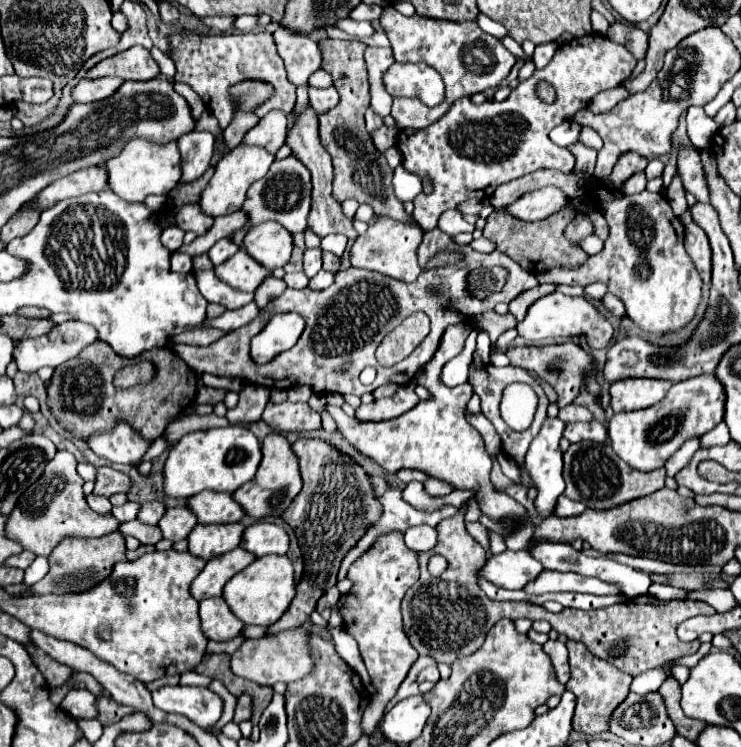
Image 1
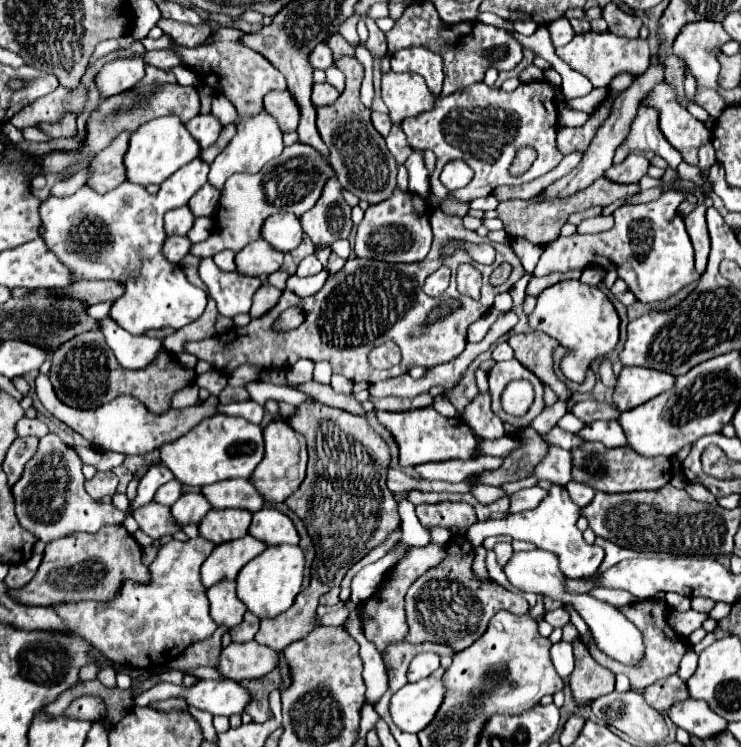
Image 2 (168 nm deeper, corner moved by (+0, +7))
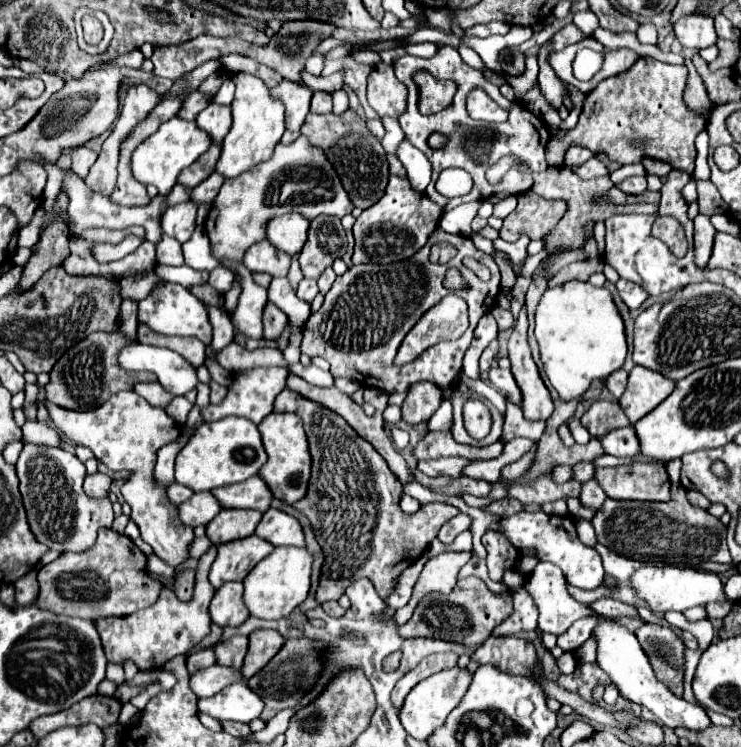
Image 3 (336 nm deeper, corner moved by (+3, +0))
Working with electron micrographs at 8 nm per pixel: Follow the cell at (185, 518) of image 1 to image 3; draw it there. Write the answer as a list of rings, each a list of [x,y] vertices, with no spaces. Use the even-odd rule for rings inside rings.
[[[193,494],[193,498],[189,498],[187,502],[183,502],[179,506],[179,514],[181,514],[181,522],[185,522],[187,526],[205,526],[211,522],[211,518],[215,518],[221,512],[221,504],[219,500],[211,494]]]

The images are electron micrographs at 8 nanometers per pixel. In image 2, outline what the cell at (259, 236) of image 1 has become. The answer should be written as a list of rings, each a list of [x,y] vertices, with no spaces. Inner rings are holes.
[[[276,213],[268,217],[262,225],[262,239],[280,253],[296,249],[302,237],[304,231],[300,227],[300,221],[288,213]]]

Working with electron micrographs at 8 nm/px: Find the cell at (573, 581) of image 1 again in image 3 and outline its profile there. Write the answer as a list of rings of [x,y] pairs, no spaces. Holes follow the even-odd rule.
[[[643,566],[633,574],[633,588],[637,594],[651,606],[653,612],[685,612],[693,606],[705,606],[709,602],[725,600],[723,582],[717,574],[701,572],[693,568],[677,568],[677,566]]]

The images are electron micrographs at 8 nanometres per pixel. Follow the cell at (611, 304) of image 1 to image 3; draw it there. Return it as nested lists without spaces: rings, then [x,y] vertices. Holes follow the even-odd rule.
[[[619,278],[615,286],[617,286],[617,290],[619,290],[623,302],[625,302],[631,310],[639,308],[639,306],[647,300],[647,296],[649,296],[647,290],[643,290],[641,286],[637,286],[637,284],[629,282],[629,280],[623,280],[623,278]]]

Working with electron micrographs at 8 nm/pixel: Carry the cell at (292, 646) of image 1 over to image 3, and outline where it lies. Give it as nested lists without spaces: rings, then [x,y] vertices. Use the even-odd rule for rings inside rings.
[[[215,664],[215,666],[201,668],[195,674],[191,674],[189,688],[193,690],[193,694],[197,698],[209,698],[209,696],[221,692],[225,686],[229,686],[233,682],[241,682],[241,680],[243,680],[241,672]]]

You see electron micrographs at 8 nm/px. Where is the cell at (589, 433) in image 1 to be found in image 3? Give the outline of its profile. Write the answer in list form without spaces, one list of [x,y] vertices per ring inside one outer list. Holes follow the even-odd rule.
[[[625,426],[621,430],[609,432],[605,438],[599,438],[605,452],[617,457],[635,457],[641,452],[639,438],[633,426]]]

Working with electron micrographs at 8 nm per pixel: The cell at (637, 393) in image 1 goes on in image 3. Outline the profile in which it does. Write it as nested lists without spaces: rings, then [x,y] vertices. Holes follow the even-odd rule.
[[[635,366],[629,372],[629,384],[625,394],[619,398],[621,408],[625,410],[631,424],[639,422],[655,406],[659,406],[675,388],[675,382],[665,378],[659,372],[653,372],[643,366]]]

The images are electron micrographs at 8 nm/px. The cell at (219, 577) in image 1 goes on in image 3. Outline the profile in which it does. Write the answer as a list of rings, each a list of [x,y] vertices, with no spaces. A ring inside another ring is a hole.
[[[247,536],[241,540],[231,540],[217,546],[219,554],[211,566],[209,580],[215,588],[223,586],[225,582],[243,580],[251,568],[263,560],[275,546],[259,536]]]

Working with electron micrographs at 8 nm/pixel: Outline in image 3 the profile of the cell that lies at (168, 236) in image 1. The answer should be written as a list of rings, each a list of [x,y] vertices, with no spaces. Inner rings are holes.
[[[191,200],[169,206],[161,218],[163,234],[179,242],[187,242],[195,230],[195,214],[197,214],[197,204]]]

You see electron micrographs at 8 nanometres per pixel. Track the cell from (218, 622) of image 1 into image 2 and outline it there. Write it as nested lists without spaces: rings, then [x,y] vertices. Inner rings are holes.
[[[234,581],[216,583],[214,587],[210,587],[206,591],[206,597],[210,601],[210,617],[214,623],[232,629],[242,621],[246,607],[236,597],[236,583]]]

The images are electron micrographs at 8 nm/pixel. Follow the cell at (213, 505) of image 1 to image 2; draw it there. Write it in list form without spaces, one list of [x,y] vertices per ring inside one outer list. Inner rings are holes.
[[[228,479],[224,483],[212,483],[208,487],[202,487],[202,495],[214,509],[246,509],[254,513],[264,505],[248,479]]]

